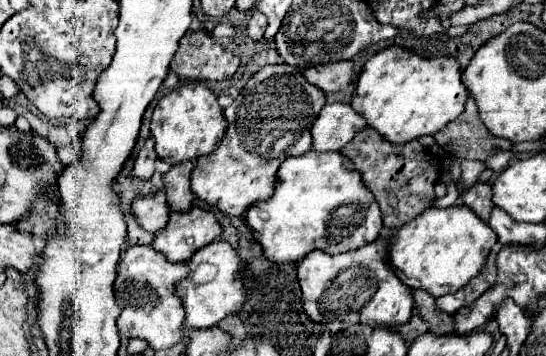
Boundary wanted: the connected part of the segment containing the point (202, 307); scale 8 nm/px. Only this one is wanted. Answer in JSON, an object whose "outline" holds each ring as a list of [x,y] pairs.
{"outline":[[[214,241],[202,247],[192,255],[192,259],[186,261],[186,265],[190,267],[188,277],[176,283],[176,293],[180,295],[182,305],[186,309],[186,319],[184,319],[186,329],[210,329],[218,325],[224,317],[242,307],[246,299],[244,287],[240,283],[242,261],[228,243]]]}

